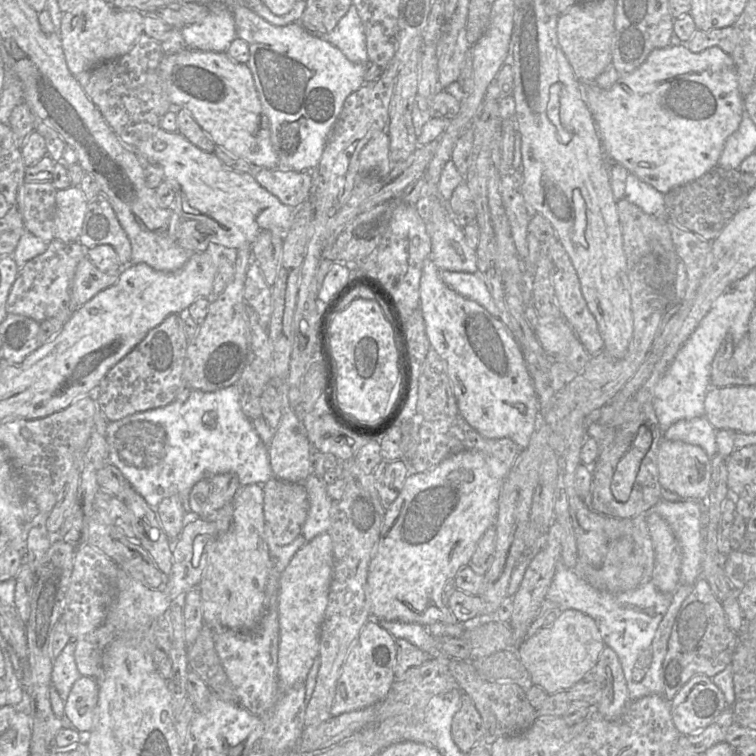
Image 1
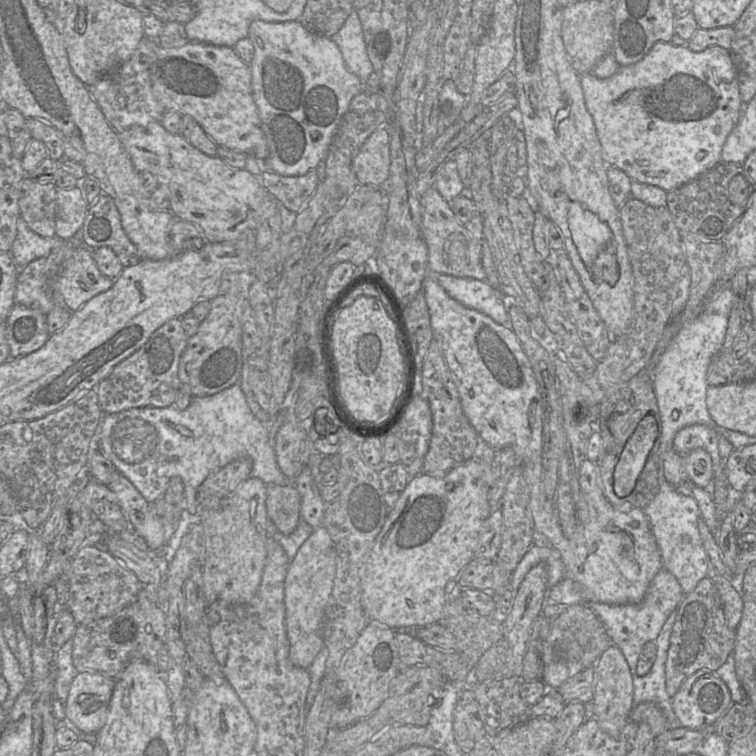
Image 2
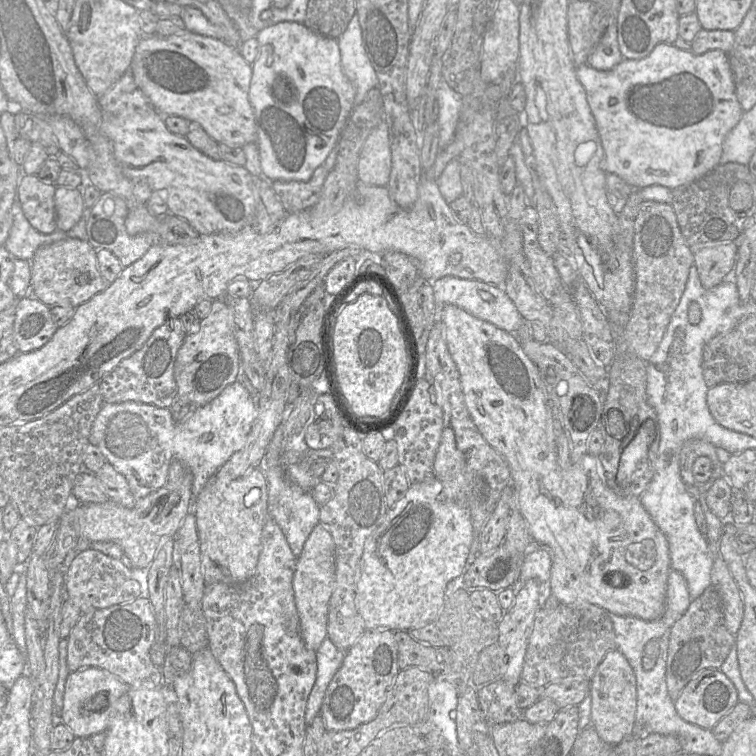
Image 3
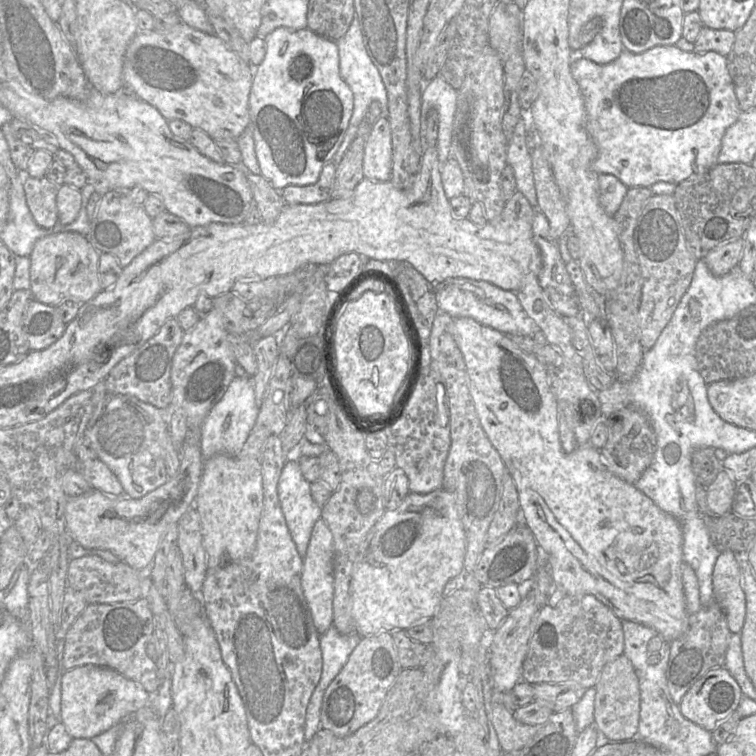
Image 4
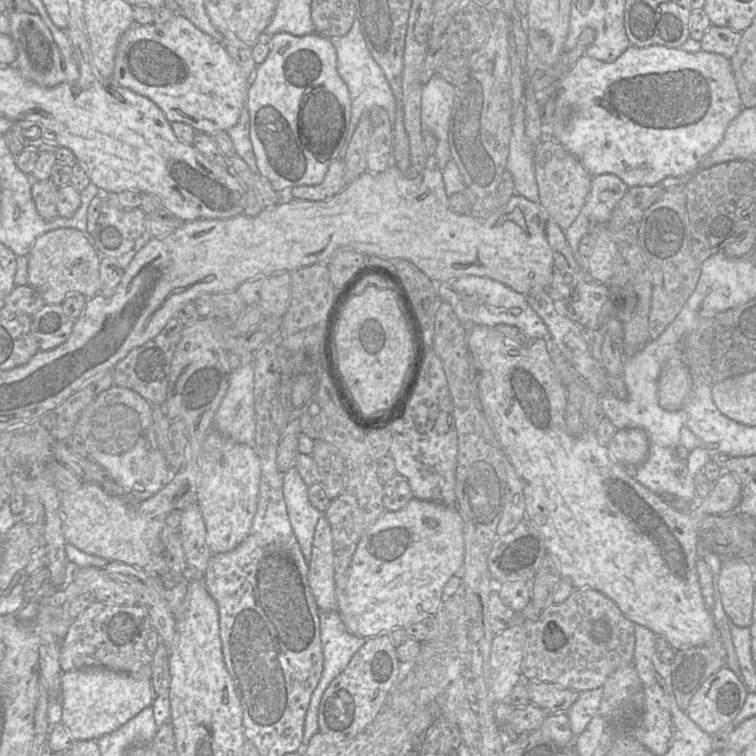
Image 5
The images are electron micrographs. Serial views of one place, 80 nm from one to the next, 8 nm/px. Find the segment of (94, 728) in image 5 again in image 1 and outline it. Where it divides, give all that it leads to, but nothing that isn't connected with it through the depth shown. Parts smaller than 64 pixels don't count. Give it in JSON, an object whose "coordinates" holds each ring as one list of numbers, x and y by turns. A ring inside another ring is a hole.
{"coordinates":[[80,676,65,701,64,715,78,732,90,732,95,726,96,707,99,700,99,686,96,679]]}

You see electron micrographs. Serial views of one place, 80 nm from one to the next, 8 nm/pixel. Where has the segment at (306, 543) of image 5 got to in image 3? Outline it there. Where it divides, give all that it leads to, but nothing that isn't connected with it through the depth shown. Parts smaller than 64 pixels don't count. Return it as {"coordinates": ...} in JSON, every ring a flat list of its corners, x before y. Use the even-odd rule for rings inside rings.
{"coordinates":[[284,465,267,468,265,471,268,486,268,516,273,518,280,527,292,553,298,557,313,528,320,522,319,508,321,505,313,499,311,491,303,490,287,478]]}

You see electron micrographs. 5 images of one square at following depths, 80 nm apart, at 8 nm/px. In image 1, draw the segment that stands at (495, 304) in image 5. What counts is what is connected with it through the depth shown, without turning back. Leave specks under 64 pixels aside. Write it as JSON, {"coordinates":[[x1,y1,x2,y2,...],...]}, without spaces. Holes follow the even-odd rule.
{"coordinates":[[439,270,442,281,464,298,475,301,492,316,499,317,499,311,485,282,477,273,451,272]]}

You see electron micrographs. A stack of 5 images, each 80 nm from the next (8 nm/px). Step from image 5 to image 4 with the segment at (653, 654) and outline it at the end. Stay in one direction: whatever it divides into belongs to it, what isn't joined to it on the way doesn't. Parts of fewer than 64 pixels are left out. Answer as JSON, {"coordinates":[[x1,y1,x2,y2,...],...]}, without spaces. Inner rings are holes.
{"coordinates":[[622,620,622,627,624,633,624,655,631,661,637,675,640,675,640,673,647,673,647,671,645,671,645,667,646,665,651,665,647,662,648,642,651,638,656,637,658,632,649,626,630,620]]}

